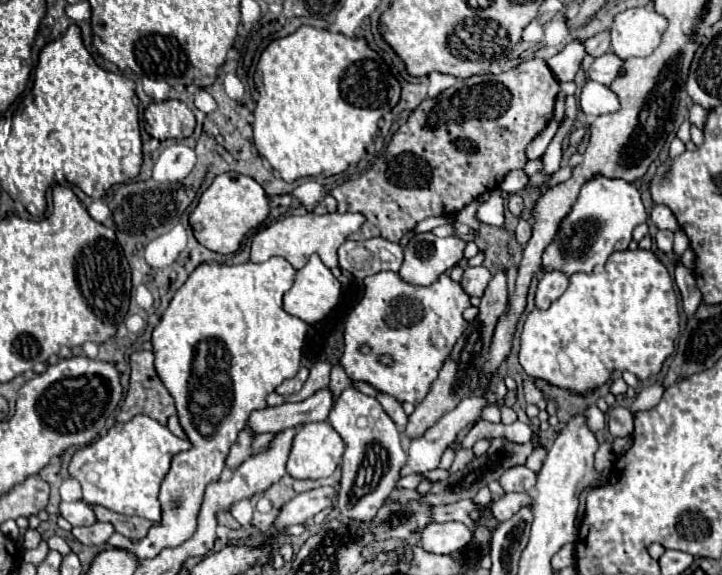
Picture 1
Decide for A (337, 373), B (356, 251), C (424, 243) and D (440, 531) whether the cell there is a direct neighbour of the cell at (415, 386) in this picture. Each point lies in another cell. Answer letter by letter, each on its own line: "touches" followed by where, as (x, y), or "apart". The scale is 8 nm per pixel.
A: touches (345, 372)
B: touches (379, 272)
C: touches (418, 285)
D: apart

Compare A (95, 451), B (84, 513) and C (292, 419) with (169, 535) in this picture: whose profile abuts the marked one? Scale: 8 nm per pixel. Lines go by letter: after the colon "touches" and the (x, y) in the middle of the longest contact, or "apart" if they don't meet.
A: touches (166, 474)
B: apart
C: touches (254, 410)

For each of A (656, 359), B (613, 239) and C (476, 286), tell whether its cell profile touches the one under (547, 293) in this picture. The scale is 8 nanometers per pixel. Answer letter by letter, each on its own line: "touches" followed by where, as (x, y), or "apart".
A: touches (556, 299)
B: touches (557, 270)
C: apart

